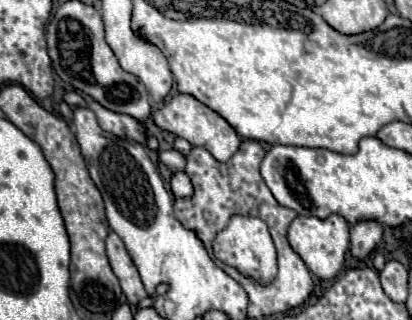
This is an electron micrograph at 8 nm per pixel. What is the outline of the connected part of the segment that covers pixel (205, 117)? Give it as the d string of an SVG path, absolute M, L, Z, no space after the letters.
M189 94L173 96L169 102L165 102L165 106L161 110L157 110L153 114L153 120L159 128L185 138L191 146L205 148L219 162L229 162L241 144L241 138L237 136L237 132L217 112L213 112L211 108L207 108L203 102L199 102L197 98L193 98Z

